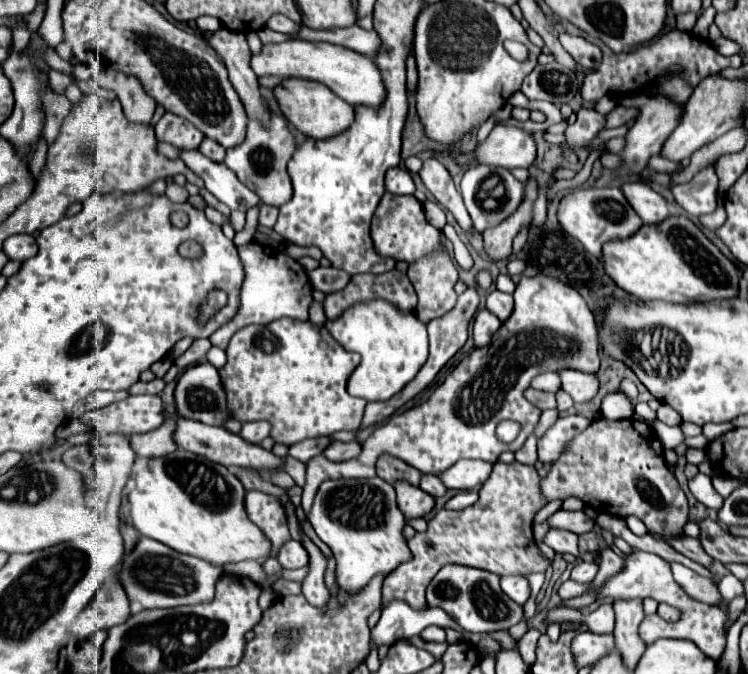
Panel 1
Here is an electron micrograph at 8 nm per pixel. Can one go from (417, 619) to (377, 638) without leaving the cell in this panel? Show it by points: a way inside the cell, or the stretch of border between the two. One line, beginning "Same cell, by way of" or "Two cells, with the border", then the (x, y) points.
Same cell, by way of (395, 611), (382, 631)

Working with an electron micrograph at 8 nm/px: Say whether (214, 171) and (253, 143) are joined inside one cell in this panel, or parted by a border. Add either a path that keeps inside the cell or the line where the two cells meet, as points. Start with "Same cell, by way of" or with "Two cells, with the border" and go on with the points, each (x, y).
Two cells, with the border (223, 162), (236, 174), (242, 184), (245, 184), (250, 190), (258, 194), (261, 203)

